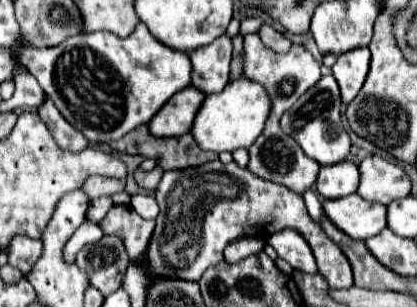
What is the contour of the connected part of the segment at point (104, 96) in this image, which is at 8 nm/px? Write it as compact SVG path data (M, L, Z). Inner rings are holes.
M138 24L134 34L130 34L128 38L118 38L116 34L110 34L110 32L92 32L92 34L82 34L82 36L72 36L68 38L66 42L62 42L60 46L54 46L54 48L42 48L42 50L36 50L32 46L20 46L20 60L22 64L30 70L30 74L38 80L38 84L42 86L42 90L50 96L50 100L54 102L54 106L60 110L60 114L76 128L80 130L90 142L112 142L112 140L118 140L122 138L124 134L128 134L130 130L138 128L140 124L148 124L152 120L152 116L182 88L190 86L190 70L192 70L192 64L190 64L190 56L186 52L180 52L180 50L172 50L168 46L164 46L162 42L158 42L150 30L146 28L146 24Z

